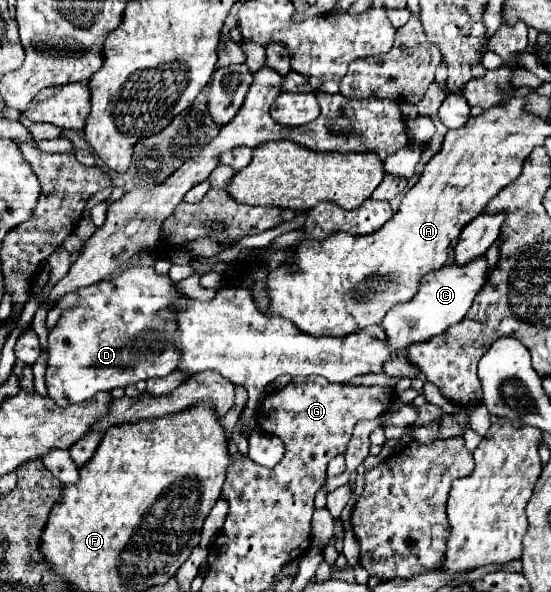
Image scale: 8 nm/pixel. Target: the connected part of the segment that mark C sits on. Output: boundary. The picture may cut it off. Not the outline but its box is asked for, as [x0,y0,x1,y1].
[380,257,488,355]

